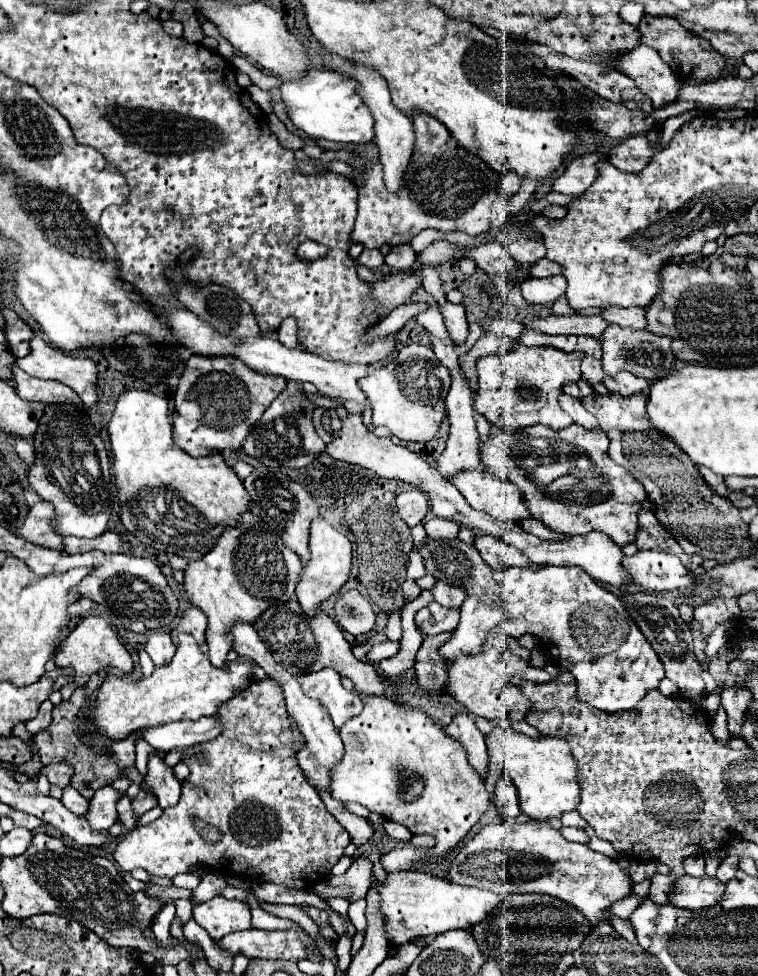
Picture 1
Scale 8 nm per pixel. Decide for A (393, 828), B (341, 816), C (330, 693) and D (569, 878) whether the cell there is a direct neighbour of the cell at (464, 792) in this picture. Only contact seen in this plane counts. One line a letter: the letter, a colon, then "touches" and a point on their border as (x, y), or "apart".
A: touches (400, 824)
B: touches (336, 798)
C: touches (355, 715)
D: touches (454, 850)

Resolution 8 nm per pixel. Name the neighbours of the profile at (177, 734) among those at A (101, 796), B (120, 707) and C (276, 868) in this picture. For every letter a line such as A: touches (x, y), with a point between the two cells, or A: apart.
A: apart
B: touches (178, 720)
C: touches (216, 736)

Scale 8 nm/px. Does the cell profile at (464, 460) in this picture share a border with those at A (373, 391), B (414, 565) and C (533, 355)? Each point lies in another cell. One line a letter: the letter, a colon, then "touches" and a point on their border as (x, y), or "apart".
A: touches (450, 376)
B: apart
C: touches (472, 403)

